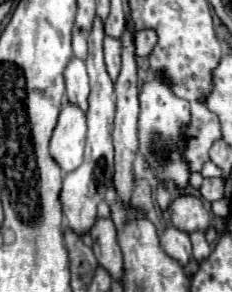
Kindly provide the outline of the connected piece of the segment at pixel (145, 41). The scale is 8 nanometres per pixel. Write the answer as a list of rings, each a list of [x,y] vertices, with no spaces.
[[[143,29],[135,33],[135,47],[139,57],[147,57],[153,51],[155,43],[157,43],[157,35],[153,29]]]

